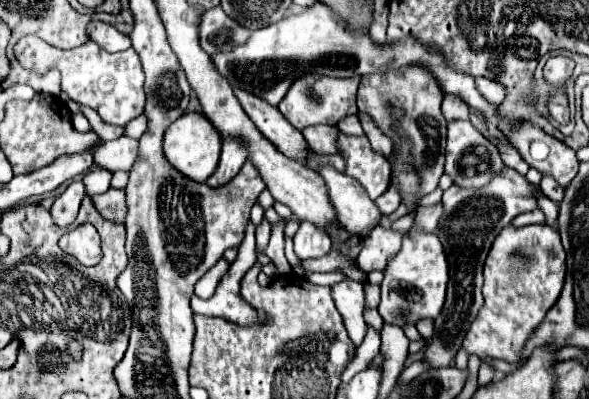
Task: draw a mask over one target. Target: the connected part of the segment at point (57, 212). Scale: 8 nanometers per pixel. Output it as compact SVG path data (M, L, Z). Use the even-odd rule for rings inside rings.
M73 181L63 195L59 195L51 207L53 221L59 227L67 227L77 217L77 207L81 205L81 199L85 197L85 185L81 181Z

